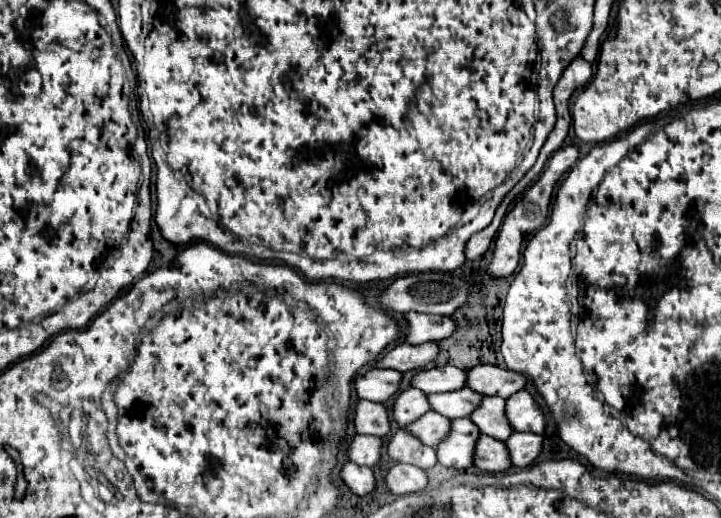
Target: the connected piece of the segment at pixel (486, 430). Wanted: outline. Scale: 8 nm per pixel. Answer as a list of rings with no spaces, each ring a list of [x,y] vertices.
[[[484,397],[482,403],[474,409],[474,413],[470,413],[470,419],[474,419],[474,425],[480,433],[494,439],[506,441],[512,433],[504,417],[504,399],[500,397]]]

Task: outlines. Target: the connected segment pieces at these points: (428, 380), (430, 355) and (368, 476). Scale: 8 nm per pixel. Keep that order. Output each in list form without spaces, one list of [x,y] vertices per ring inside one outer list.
[[[452,365],[444,367],[432,367],[426,371],[418,371],[410,379],[412,387],[418,387],[424,393],[444,393],[462,389],[466,385],[464,371]]]
[[[400,343],[396,345],[392,351],[388,351],[378,363],[376,367],[382,369],[396,369],[400,373],[410,371],[410,369],[420,369],[426,367],[428,363],[434,361],[434,357],[438,355],[438,345],[436,343],[420,343],[420,345],[408,345],[408,343]]]
[[[346,463],[340,469],[342,483],[356,495],[366,495],[374,489],[374,473],[370,467],[360,467],[354,463]]]

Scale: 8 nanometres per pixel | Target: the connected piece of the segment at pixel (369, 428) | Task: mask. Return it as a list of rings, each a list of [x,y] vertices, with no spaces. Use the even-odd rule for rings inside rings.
[[[358,401],[354,409],[354,429],[362,435],[384,437],[390,431],[388,411],[382,403],[374,401]]]

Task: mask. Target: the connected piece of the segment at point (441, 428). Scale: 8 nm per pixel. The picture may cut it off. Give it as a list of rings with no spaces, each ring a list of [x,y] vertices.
[[[428,411],[426,415],[422,415],[422,419],[416,419],[416,423],[408,423],[404,431],[410,431],[422,443],[436,447],[450,431],[450,421],[434,411]]]

